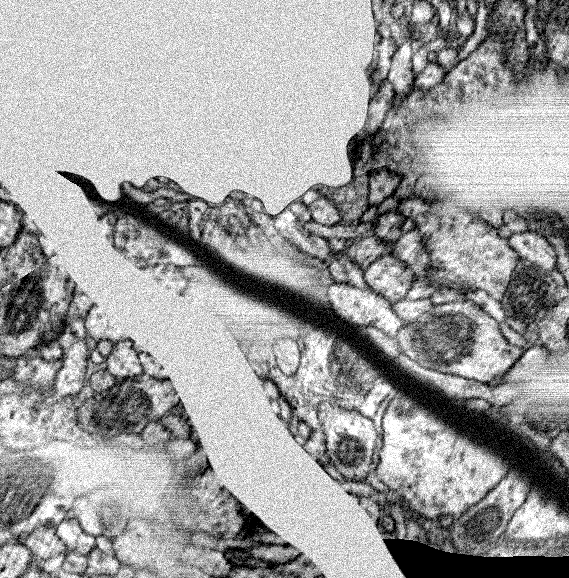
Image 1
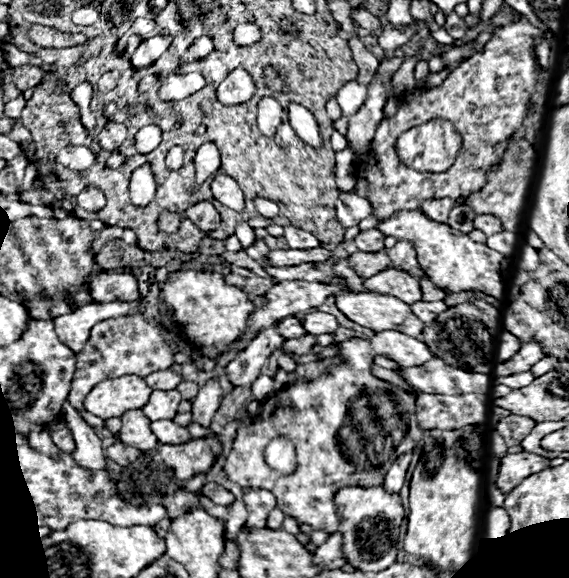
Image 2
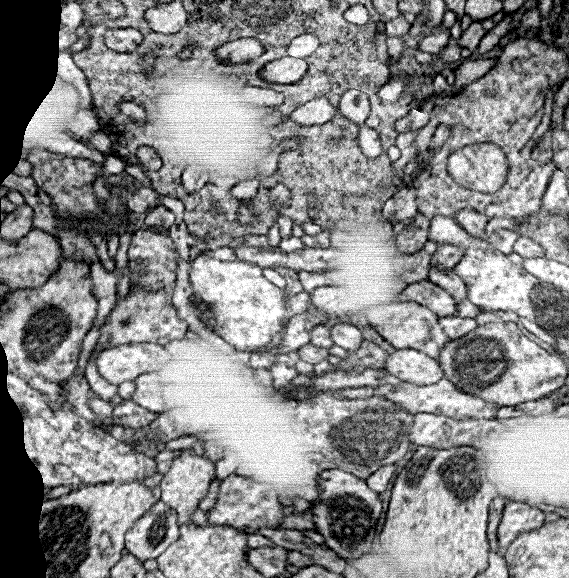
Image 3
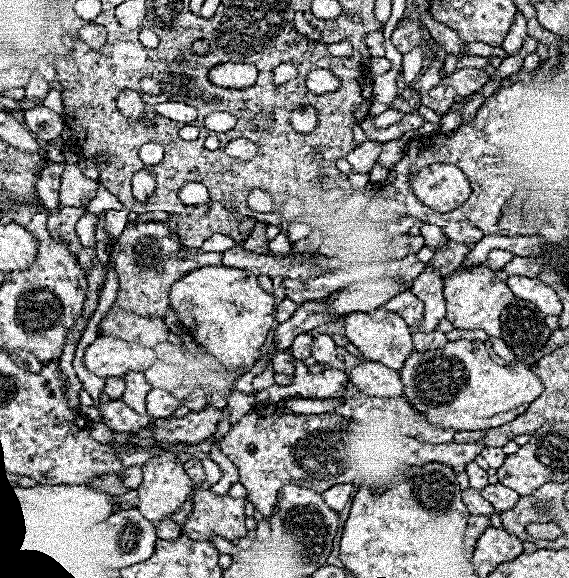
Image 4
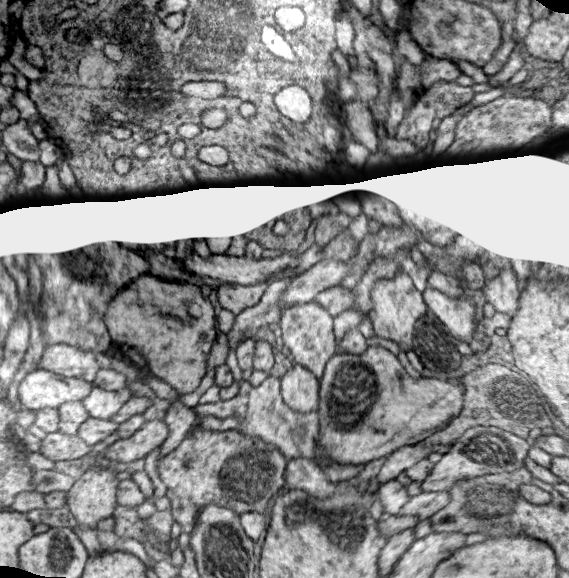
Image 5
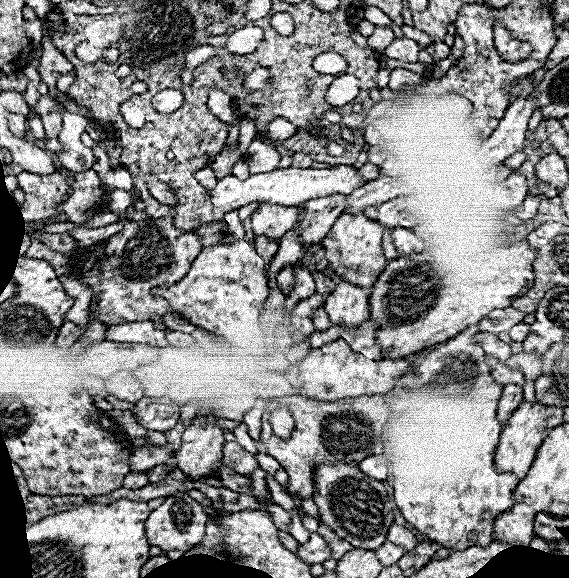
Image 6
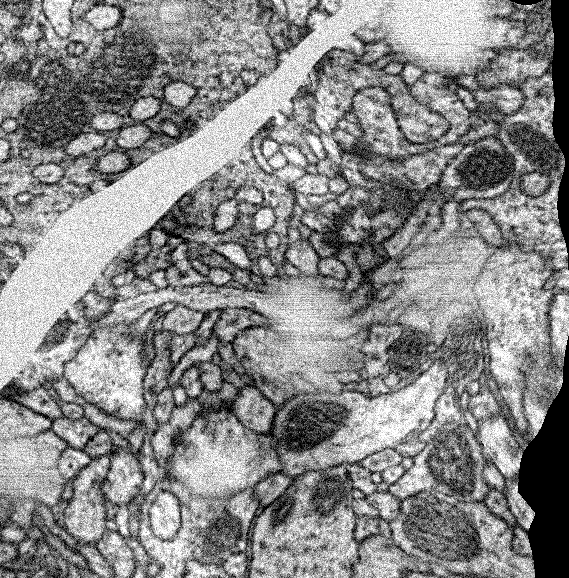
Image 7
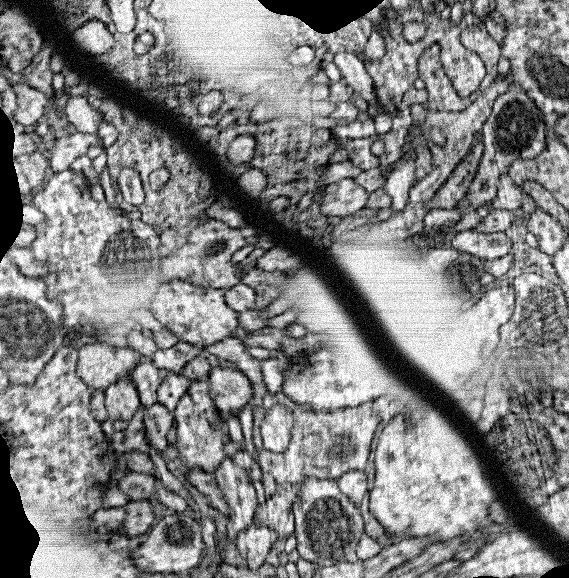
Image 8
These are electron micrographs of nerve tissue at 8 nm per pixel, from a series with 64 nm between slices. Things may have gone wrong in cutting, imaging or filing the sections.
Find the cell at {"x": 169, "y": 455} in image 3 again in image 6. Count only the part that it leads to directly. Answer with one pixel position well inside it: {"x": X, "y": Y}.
{"x": 157, "y": 475}

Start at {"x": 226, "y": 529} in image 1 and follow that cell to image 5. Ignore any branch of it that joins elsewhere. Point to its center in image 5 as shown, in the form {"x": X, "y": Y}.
{"x": 128, "y": 525}

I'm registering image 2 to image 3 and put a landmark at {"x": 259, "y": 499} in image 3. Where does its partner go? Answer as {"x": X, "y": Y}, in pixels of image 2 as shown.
{"x": 281, "y": 549}

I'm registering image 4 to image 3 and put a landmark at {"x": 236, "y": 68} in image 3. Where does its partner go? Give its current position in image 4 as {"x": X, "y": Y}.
{"x": 188, "y": 67}

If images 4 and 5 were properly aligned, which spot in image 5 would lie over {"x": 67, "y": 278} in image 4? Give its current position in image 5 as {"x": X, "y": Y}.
{"x": 1, "y": 289}

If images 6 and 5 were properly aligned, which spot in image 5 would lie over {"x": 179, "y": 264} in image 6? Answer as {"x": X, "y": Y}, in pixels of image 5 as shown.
{"x": 116, "y": 280}

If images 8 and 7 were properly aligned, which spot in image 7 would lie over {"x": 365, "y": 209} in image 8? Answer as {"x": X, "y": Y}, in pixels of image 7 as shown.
{"x": 321, "y": 269}

